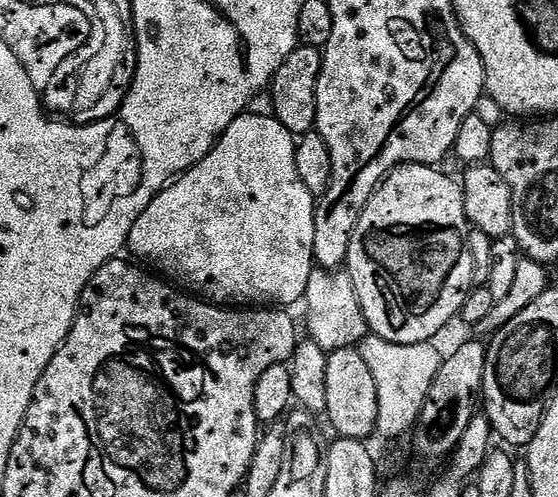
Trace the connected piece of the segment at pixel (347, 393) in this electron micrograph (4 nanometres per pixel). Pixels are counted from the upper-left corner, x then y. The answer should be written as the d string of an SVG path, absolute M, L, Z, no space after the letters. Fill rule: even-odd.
M360 349L334 350L327 360L327 408L324 417L329 418L333 425L334 435L342 438L372 439L377 433L377 421L379 420L379 396L375 392L375 380L371 377L371 371L363 360Z

